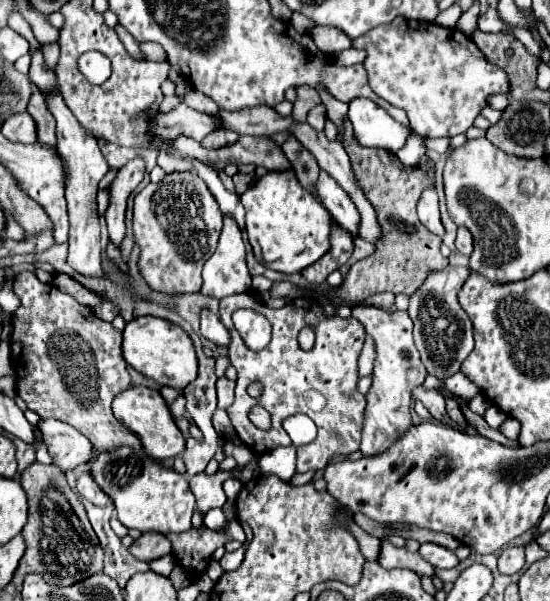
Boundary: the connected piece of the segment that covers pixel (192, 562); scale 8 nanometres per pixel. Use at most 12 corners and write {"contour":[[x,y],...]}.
{"contour":[[239,521],[169,535],[173,555],[195,579],[217,547],[241,541]]}

